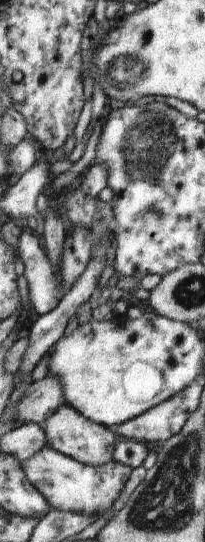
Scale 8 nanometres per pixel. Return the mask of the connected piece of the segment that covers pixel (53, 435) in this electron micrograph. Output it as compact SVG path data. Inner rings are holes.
M63 404L57 408L49 418L46 418L43 429L47 436L47 443L51 444L51 449L64 456L77 459L81 464L87 466L105 466L113 458L117 438L115 433L109 428L87 419L85 416L75 411L73 407Z

